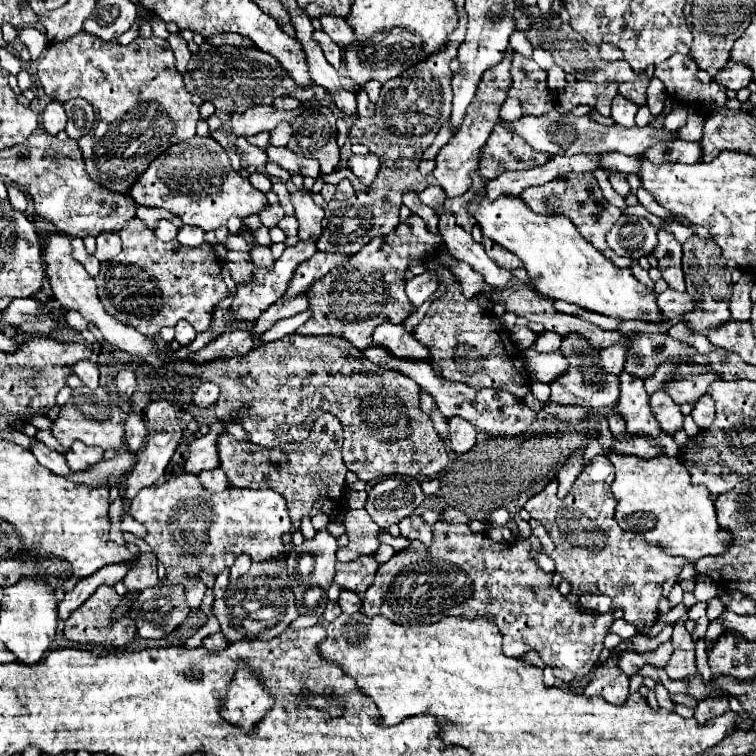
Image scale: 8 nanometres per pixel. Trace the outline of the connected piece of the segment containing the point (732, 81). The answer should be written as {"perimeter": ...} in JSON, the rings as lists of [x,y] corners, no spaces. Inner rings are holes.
{"perimeter":[[[728,61],[720,71],[718,75],[714,77],[720,85],[724,85],[726,89],[732,89],[732,91],[738,91],[742,87],[746,87],[750,81],[752,81],[752,75],[750,75],[750,69],[742,63],[734,63],[734,61]]]}

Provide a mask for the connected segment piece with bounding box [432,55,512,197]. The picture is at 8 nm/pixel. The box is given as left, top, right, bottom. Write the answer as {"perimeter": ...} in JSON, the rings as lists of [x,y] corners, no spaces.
{"perimeter":[[[506,55],[496,67],[488,69],[480,83],[478,83],[478,91],[474,95],[474,101],[468,105],[466,111],[466,119],[460,125],[458,133],[448,141],[448,145],[444,145],[436,157],[436,167],[432,171],[436,183],[446,191],[446,197],[460,197],[462,193],[466,193],[472,185],[470,175],[478,171],[478,163],[480,163],[480,149],[484,147],[492,127],[500,121],[498,113],[502,103],[506,101],[506,91],[510,85],[512,77],[510,77],[510,55]]]}

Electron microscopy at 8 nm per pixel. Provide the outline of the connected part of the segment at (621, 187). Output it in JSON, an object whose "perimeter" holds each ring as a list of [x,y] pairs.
{"perimeter":[[[606,171],[606,175],[608,175],[610,185],[612,185],[622,197],[630,193],[630,185],[628,185],[628,181],[626,181],[626,173],[620,173],[620,171]]]}

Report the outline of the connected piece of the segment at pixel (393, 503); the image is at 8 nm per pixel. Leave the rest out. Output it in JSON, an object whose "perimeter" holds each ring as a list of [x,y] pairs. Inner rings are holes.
{"perimeter":[[[388,477],[378,481],[368,493],[366,511],[378,527],[388,529],[392,523],[400,523],[400,519],[410,517],[422,499],[424,493],[420,481],[408,477]]]}

